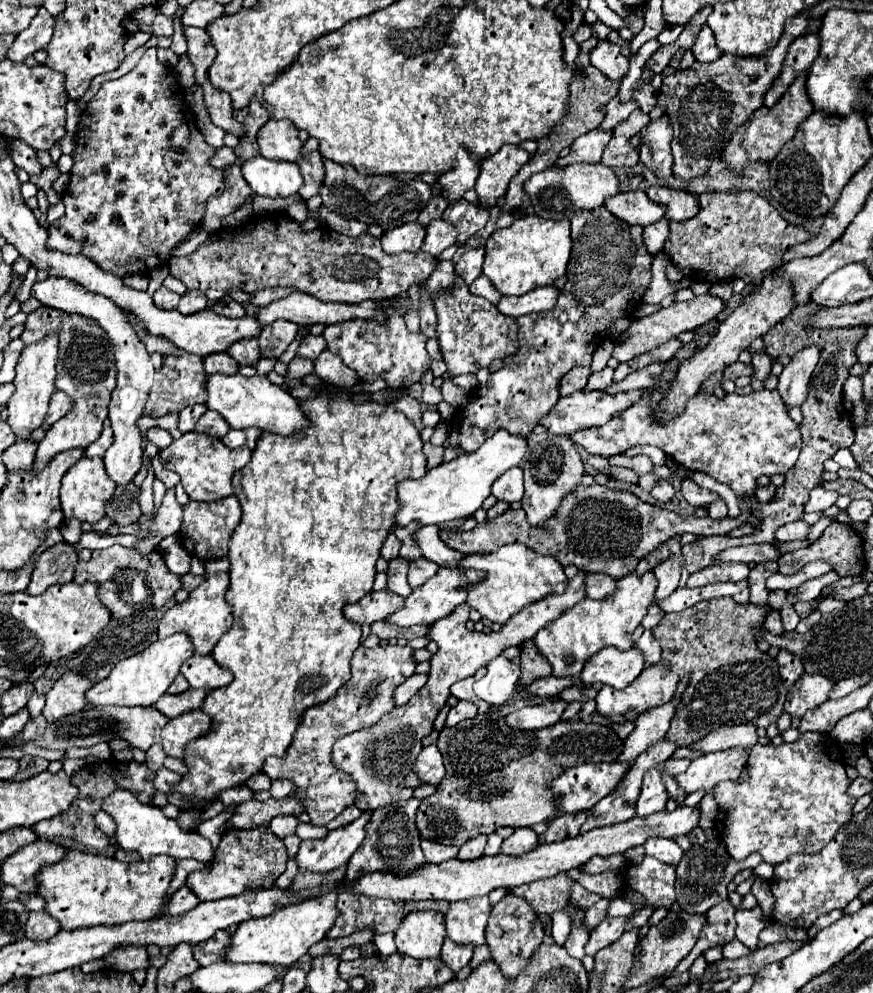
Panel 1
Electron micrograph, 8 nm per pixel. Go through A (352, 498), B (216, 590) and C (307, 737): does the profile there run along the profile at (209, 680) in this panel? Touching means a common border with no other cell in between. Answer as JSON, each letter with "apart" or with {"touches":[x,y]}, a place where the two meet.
{"A":{"touches":[221,667]},"B":{"touches":[202,655]},"C":"apart"}

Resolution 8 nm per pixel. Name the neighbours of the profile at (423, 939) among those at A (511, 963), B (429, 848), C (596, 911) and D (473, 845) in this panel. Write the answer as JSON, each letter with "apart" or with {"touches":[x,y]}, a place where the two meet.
{"A":"apart","B":"apart","C":"apart","D":"apart"}

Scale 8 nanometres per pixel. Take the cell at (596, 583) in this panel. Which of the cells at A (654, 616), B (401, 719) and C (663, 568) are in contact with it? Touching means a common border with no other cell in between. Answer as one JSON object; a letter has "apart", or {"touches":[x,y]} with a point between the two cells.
{"A":"apart","B":{"touches":[584,585]},"C":"apart"}

